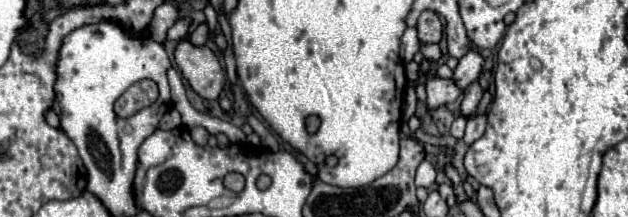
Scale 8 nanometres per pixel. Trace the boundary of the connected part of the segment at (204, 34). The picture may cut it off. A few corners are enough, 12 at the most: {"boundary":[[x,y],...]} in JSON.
{"boundary":[[206,22],[198,24],[190,34],[194,46],[202,46],[208,40]]}

